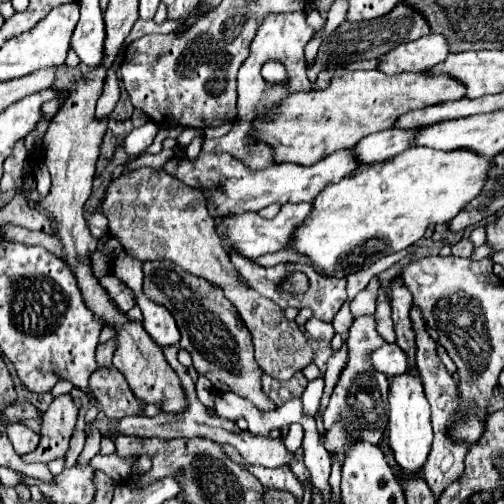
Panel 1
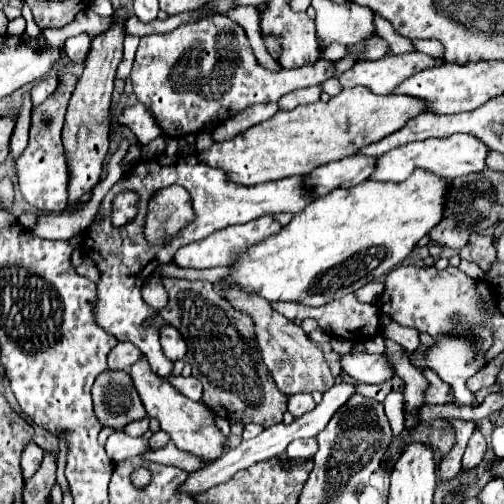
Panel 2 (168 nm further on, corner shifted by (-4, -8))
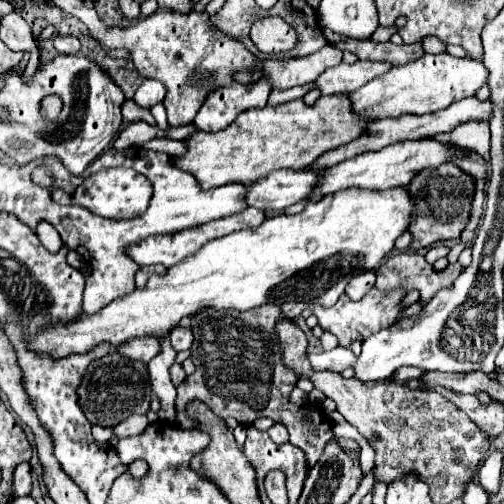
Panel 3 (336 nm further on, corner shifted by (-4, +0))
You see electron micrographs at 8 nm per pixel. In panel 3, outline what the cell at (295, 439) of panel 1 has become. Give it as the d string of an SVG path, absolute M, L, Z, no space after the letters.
M274 424L270 430L268 430L270 438L276 442L276 444L286 444L288 442L288 430L284 424Z

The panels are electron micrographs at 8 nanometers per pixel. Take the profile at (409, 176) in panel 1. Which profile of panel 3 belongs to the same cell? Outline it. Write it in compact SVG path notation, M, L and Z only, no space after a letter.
M406 186L388 188L380 192L368 192L366 188L348 188L332 196L324 196L324 200L318 202L306 202L304 210L296 216L278 214L262 222L258 228L232 232L224 238L208 242L194 256L168 268L166 276L152 276L144 290L136 288L128 296L108 304L98 314L82 314L76 322L56 324L54 328L48 328L42 336L36 336L36 340L30 342L30 348L34 352L50 354L52 358L64 358L74 352L88 352L104 340L118 346L134 336L166 336L180 322L180 318L192 316L204 306L250 310L266 302L280 306L288 300L308 300L324 308L330 308L332 304L336 304L338 296L344 292L346 284L352 280L354 274L376 270L380 262L394 250L396 238L408 230L408 224L412 220L412 208L414 204L408 196Z

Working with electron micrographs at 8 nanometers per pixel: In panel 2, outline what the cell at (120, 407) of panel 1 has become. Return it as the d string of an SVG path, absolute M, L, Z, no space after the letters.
M104 370L92 386L92 400L100 424L114 430L122 430L126 424L146 416L128 372Z

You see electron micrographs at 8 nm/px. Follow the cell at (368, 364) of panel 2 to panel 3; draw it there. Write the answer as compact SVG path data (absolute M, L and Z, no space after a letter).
M334 348L330 352L310 354L310 364L314 370L332 370L332 372L344 372L352 368L358 360L358 356L350 348Z

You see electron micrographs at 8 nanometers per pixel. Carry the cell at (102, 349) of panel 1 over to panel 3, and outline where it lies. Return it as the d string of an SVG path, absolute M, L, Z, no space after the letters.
M144 336L140 340L130 340L128 344L120 344L120 348L116 348L122 356L128 356L130 360L140 360L144 364L148 364L158 352L160 352L160 344L156 338Z

